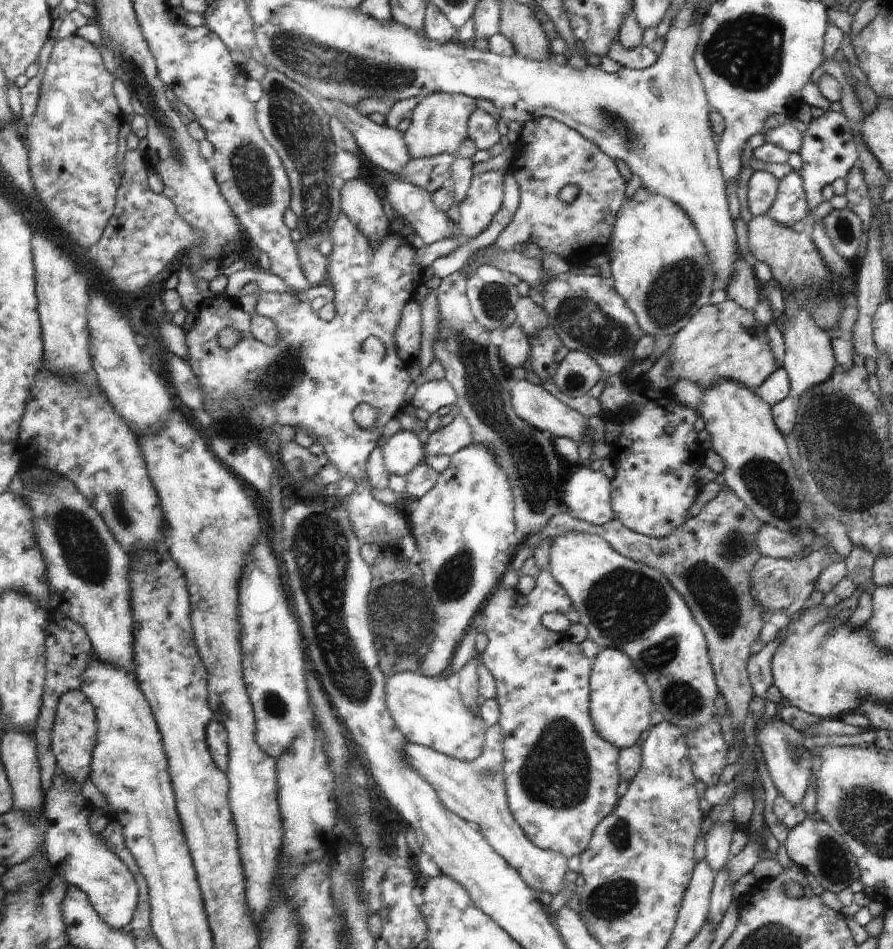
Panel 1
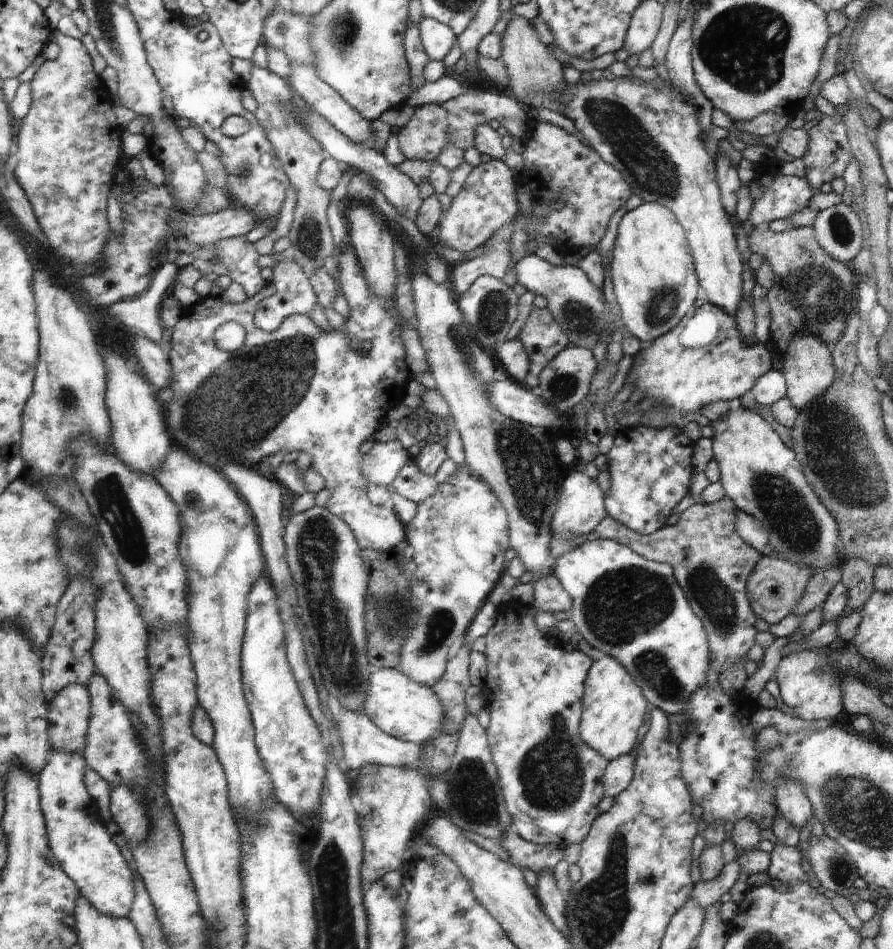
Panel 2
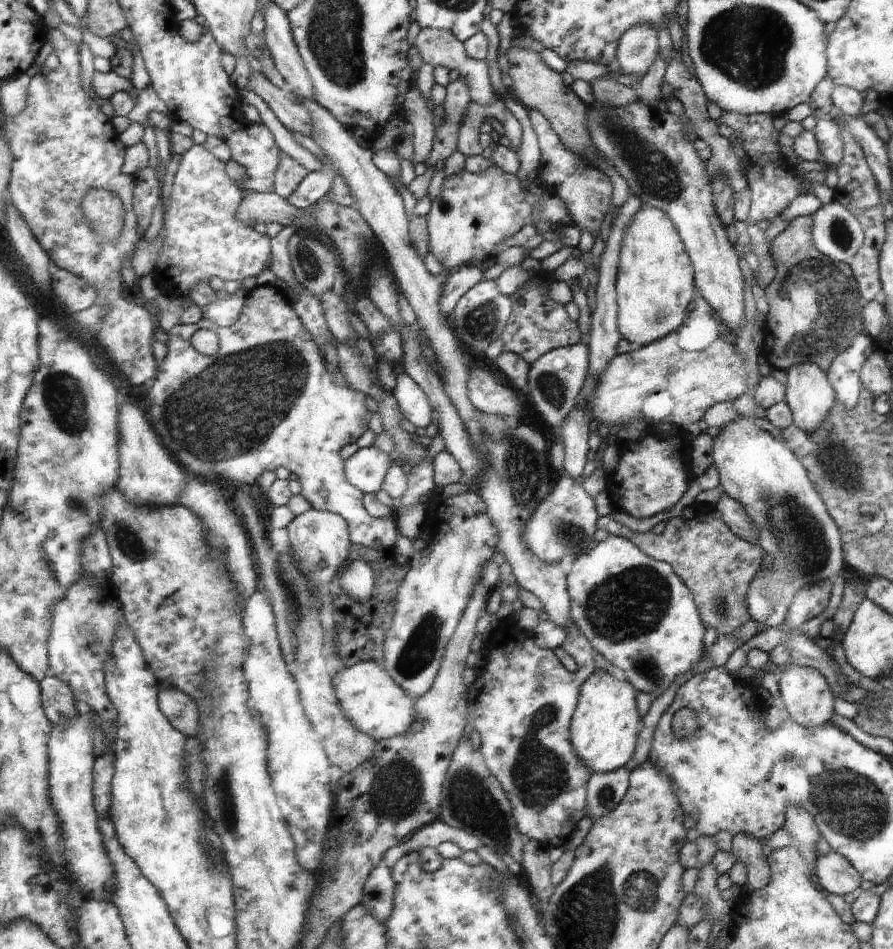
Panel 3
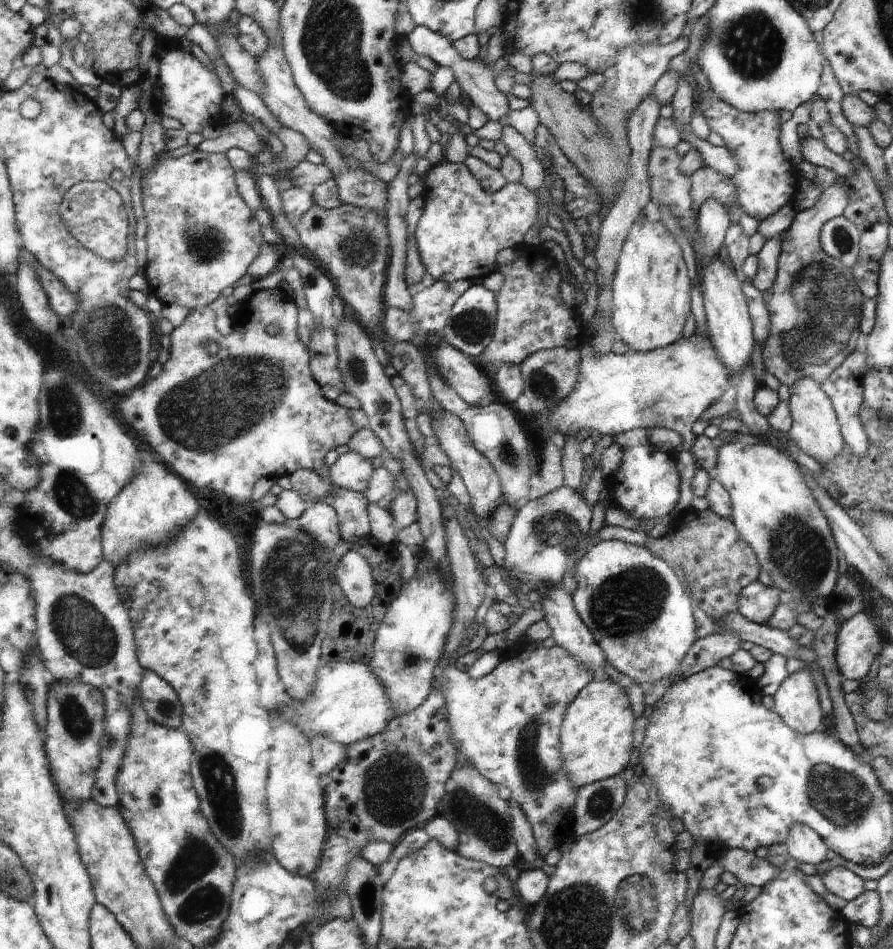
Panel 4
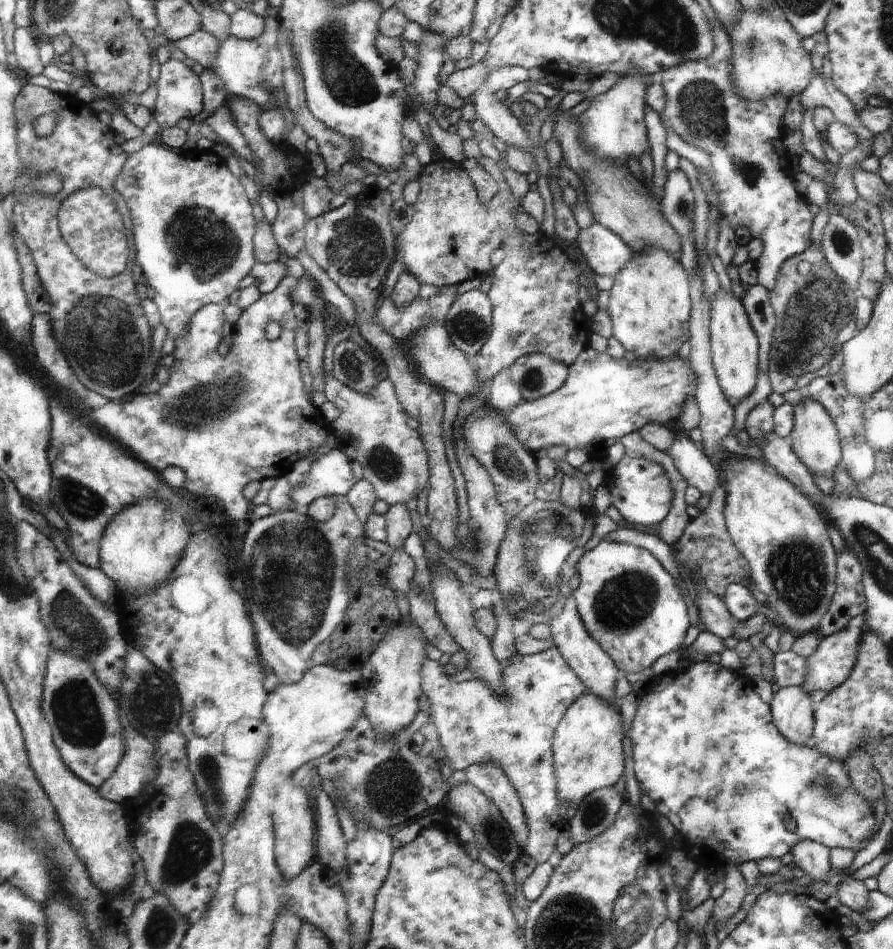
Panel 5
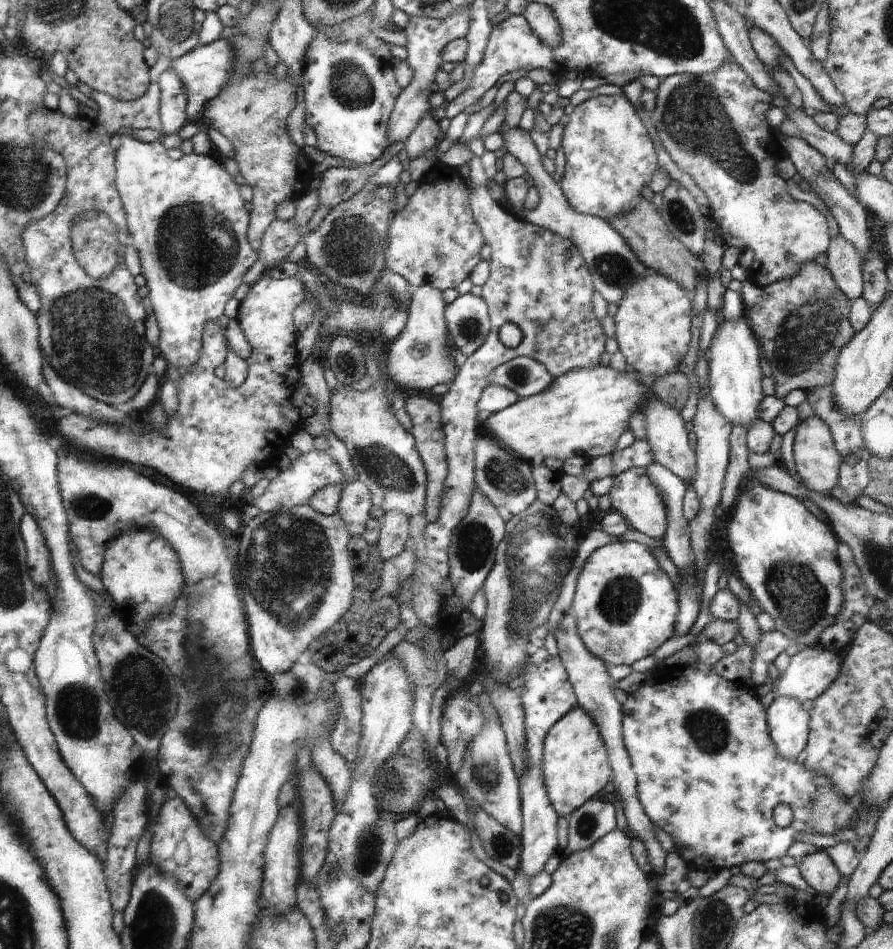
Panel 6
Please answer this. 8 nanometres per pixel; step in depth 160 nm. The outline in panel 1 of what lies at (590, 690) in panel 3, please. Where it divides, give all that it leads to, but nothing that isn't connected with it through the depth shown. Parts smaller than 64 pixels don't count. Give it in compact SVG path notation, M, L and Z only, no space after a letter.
M605 648L595 658L590 677L590 709L595 729L600 736L620 750L640 740L642 732L650 726L650 687L632 659L617 648Z

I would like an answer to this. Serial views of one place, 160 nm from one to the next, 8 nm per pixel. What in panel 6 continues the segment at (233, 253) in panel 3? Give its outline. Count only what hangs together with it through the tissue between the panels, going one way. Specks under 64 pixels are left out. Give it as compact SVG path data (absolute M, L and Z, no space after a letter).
M121 131L122 144L116 151L116 166L118 167L118 176L116 177L116 186L119 194L122 196L123 206L127 211L127 225L132 233L132 245L136 248L141 260L141 274L146 278L146 296L150 298L152 310L156 316L156 322L160 329L158 351L163 358L167 360L168 367L190 369L199 358L199 350L202 348L202 336L206 322L216 321L222 316L226 302L232 298L232 292L242 284L244 272L258 260L256 252L252 250L251 243L247 239L247 230L250 228L251 216L248 216L244 208L244 200L240 196L240 186L234 182L234 177L230 176L226 169L222 168L220 161L216 159L216 154L201 155L194 151L181 158L171 159L167 153L167 147L158 140L153 143L143 143L134 139L129 134L130 131Z

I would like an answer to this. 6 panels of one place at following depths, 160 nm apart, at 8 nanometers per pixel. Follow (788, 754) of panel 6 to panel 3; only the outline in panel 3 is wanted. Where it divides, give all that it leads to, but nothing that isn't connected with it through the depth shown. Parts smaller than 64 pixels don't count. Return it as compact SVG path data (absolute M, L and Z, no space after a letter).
M793 663L792 666L783 668L778 680L777 700L783 703L794 723L806 727L816 727L831 721L832 714L835 712L835 699L824 676L816 668Z

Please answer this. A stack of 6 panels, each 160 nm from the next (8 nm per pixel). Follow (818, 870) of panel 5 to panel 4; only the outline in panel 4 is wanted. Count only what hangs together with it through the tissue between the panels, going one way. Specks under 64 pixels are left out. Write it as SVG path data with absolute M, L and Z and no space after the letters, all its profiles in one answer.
M804 823L792 826L786 840L786 848L788 856L798 863L820 864L832 855L825 840Z

